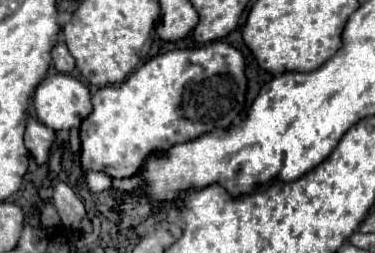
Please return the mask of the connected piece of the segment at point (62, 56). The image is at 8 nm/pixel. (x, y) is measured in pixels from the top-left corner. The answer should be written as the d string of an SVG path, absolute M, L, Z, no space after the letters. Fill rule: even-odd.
M59 40L59 44L53 48L51 52L53 56L53 66L57 72L65 72L65 74L73 74L75 72L75 58L69 54L67 44L63 40Z

